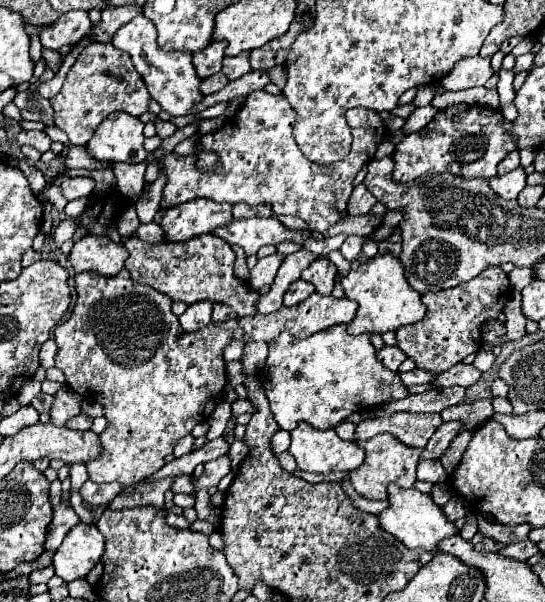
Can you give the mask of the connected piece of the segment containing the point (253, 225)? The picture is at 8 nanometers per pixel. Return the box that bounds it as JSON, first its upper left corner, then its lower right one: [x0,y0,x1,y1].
[214,218,310,256]

